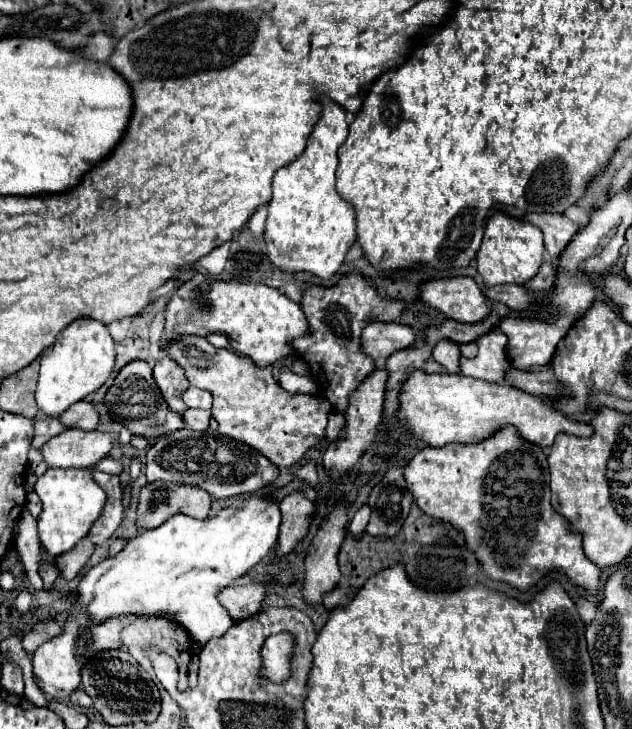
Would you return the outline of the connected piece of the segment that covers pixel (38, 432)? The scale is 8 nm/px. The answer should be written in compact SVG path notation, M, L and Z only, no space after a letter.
M42 418L34 422L34 438L32 438L32 448L40 448L44 442L48 442L52 436L64 432L66 426L62 426L56 418Z

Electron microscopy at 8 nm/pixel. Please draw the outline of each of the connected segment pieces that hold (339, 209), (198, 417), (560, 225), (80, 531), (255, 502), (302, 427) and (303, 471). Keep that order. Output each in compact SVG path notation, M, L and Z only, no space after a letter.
M320 96L318 102L322 114L308 138L306 150L274 174L264 234L268 242L268 258L278 268L330 278L356 242L356 210L336 194L338 148L348 136L346 110L326 96Z
M188 408L182 412L184 424L190 430L206 430L210 424L210 410L198 410L198 408Z
M532 212L532 214L526 214L524 220L528 220L530 224L534 224L542 230L544 246L554 260L564 250L564 246L572 240L572 236L578 232L578 226L564 214L544 214L544 212L536 214L536 212Z
M48 468L34 486L36 494L42 500L42 512L38 516L38 532L40 540L50 556L58 556L62 552L68 552L80 538L88 534L88 528L96 522L100 516L106 494L104 490L94 482L92 474L82 470L58 470Z
M272 494L268 496L250 496L240 504L232 504L216 512L216 516L208 516L204 520L188 518L186 514L176 514L168 518L158 528L144 530L138 536L126 540L126 546L120 554L102 560L86 572L80 586L76 588L76 600L80 606L88 610L94 622L102 622L110 616L118 614L158 614L158 612L174 612L180 622L194 634L194 638L206 644L214 636L222 636L234 622L228 618L228 612L220 606L216 594L226 588L234 578L246 574L254 564L258 564L278 540L280 528L280 500Z
M202 336L176 338L176 342L170 342L164 350L172 360L176 360L184 368L190 386L212 392L212 396L214 396L212 416L218 422L218 432L256 448L272 464L292 466L294 462L298 462L304 456L306 450L314 448L322 440L324 428L326 428L326 418L328 418L328 412L332 410L330 402L324 398L308 396L308 394L288 394L282 386L278 386L272 366L266 366L266 368L256 366L248 356L236 354L230 348L216 348Z
M310 460L308 464L304 464L300 470L298 470L298 478L306 480L310 486L316 486L318 482L318 476L316 476L316 464Z

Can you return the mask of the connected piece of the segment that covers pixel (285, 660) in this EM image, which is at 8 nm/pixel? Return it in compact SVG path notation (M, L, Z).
M288 632L270 636L262 646L262 666L260 666L260 684L264 682L284 682L292 672L292 654L294 638Z

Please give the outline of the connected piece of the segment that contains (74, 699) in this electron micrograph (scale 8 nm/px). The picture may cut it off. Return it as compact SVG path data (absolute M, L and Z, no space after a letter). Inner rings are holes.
M78 688L78 690L74 690L74 692L70 694L70 702L72 702L74 706L78 706L78 708L90 708L90 706L92 706L92 698L90 698L82 688Z

